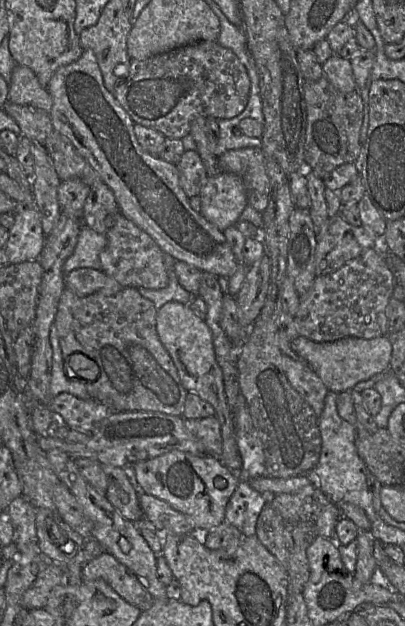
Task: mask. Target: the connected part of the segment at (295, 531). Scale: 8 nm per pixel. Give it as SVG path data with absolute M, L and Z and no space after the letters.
M269 502L263 507L257 522L255 536L261 544L281 563L288 575L288 597L302 593L309 578L306 550L317 537L315 521L290 524L271 507Z

